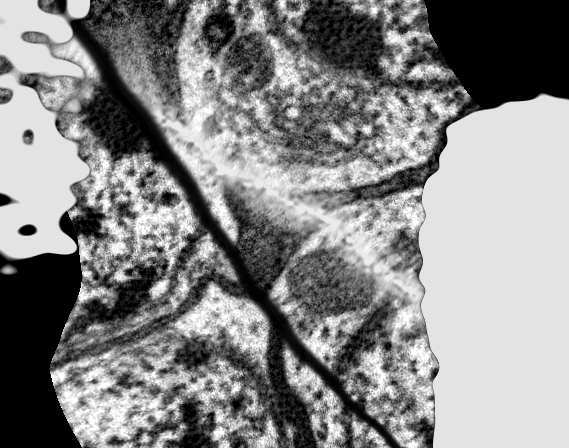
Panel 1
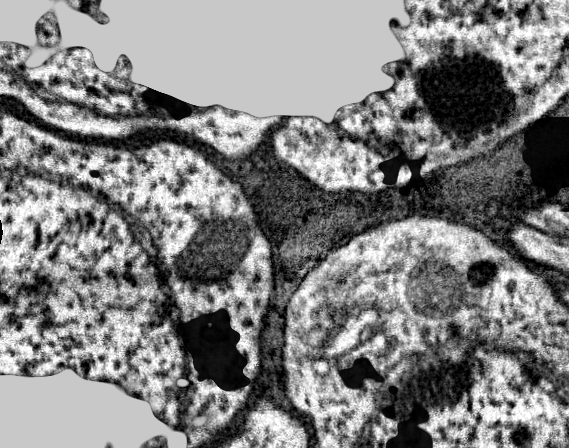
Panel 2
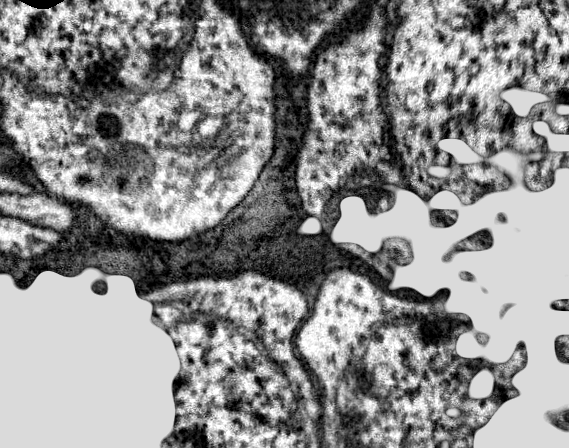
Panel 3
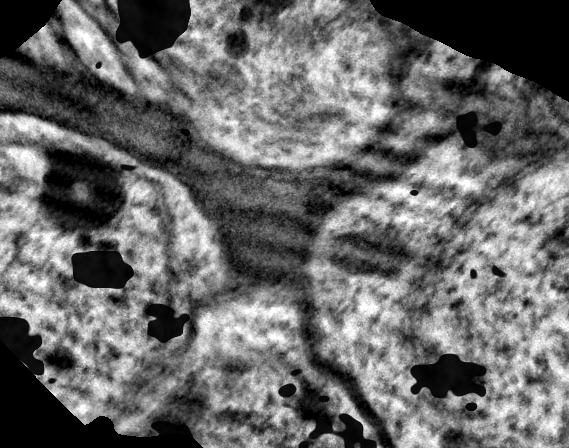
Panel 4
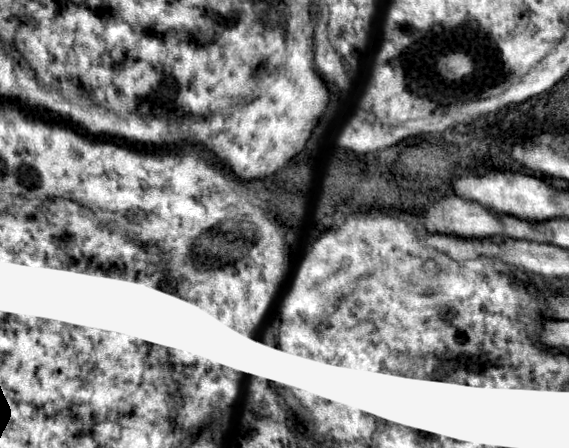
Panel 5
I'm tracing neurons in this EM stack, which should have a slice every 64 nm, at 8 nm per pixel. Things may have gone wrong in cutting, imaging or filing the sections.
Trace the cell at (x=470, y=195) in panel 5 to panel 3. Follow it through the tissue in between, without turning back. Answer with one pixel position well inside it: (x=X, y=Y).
(x=12, y=236)

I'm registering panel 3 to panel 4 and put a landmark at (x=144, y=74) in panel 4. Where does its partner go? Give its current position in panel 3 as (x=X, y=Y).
(x=69, y=218)

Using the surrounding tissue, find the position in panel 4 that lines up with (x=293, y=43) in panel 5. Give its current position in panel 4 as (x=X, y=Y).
(x=195, y=361)

